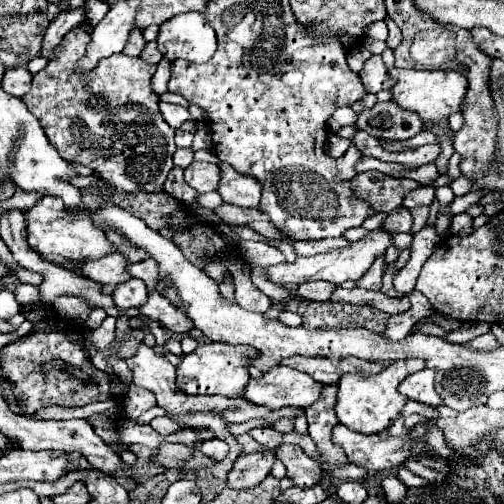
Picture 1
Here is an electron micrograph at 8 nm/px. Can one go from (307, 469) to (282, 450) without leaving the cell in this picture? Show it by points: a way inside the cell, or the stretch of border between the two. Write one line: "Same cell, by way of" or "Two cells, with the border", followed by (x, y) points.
Same cell, by way of (293, 463)

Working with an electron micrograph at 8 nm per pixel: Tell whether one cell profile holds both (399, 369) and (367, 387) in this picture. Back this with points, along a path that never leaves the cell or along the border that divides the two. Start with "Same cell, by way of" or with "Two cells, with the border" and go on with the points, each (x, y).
Same cell, by way of (384, 379)

